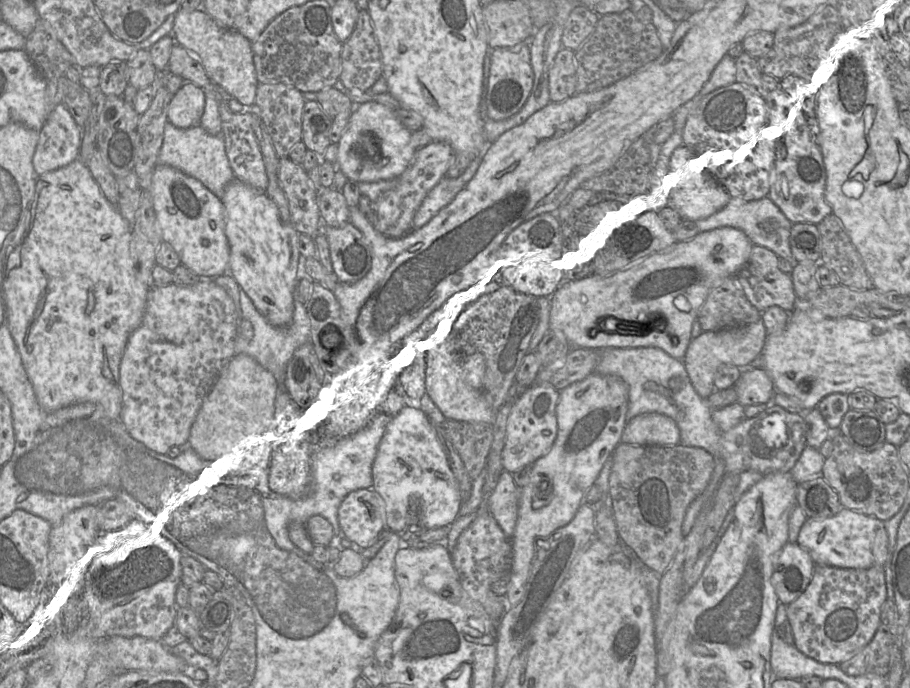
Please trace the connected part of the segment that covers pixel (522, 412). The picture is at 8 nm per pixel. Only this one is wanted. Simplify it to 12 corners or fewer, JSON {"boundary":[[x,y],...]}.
{"boundary":[[523,390],[506,423],[502,466],[531,466],[558,431],[560,391]]}

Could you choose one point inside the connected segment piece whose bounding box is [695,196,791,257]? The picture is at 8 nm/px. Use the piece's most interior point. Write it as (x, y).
(764, 224)

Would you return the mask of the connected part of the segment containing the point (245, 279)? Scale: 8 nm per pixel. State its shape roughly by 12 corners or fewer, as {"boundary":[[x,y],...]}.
{"boundary":[[226,187],[229,273],[289,325],[299,233],[265,192]]}

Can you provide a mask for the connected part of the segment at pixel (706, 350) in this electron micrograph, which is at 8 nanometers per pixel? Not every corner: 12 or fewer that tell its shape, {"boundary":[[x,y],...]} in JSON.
{"boundary":[[762,320],[691,339],[683,358],[696,393],[719,366],[746,367],[767,337]]}

